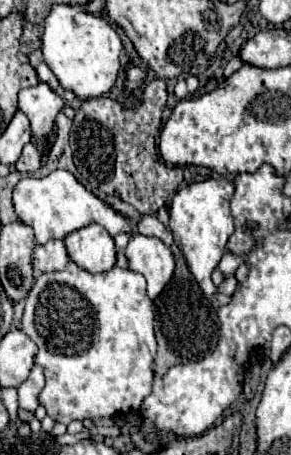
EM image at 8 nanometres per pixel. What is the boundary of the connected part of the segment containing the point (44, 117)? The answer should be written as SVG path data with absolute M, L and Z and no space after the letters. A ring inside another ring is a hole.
M40 81L38 85L20 91L18 107L30 119L32 135L42 137L52 131L54 119L64 107L64 99L48 83Z

